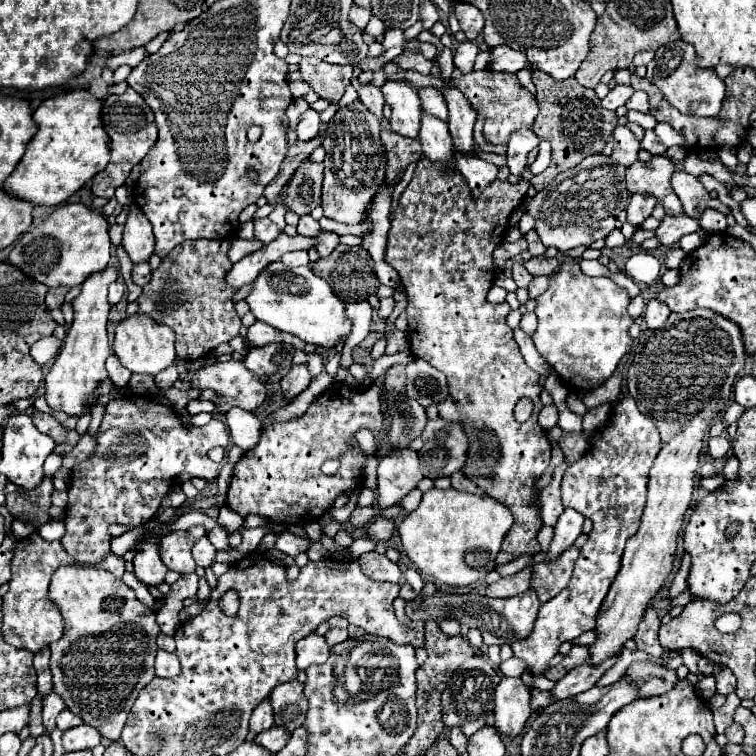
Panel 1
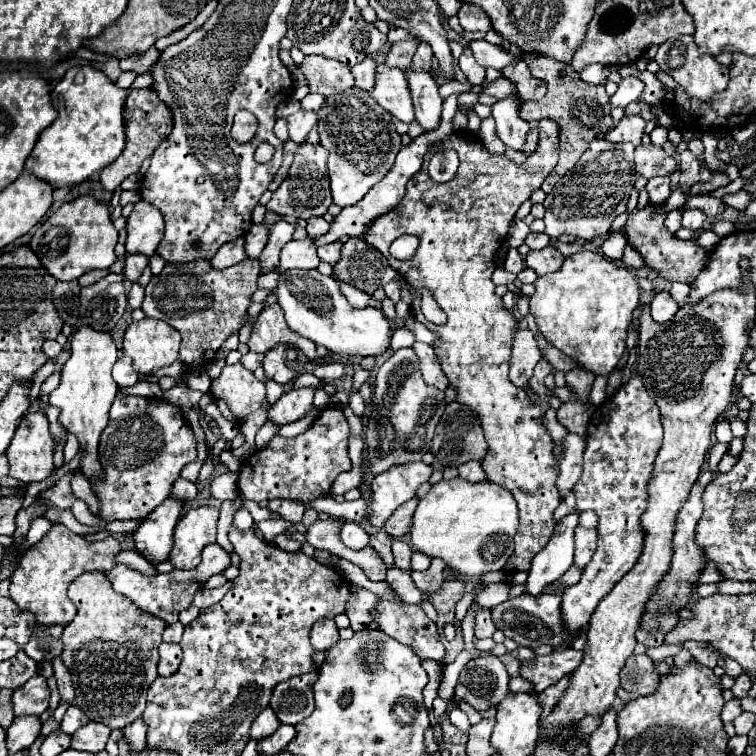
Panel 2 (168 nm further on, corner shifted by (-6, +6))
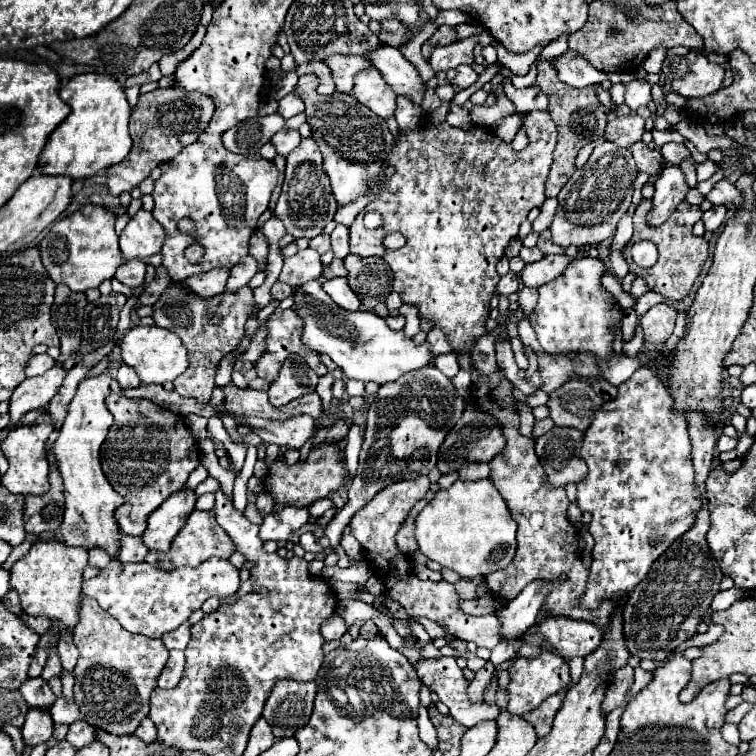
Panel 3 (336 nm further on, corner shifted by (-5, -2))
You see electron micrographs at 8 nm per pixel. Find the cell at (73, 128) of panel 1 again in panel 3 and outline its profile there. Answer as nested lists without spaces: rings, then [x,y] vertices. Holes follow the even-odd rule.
[[[100,73],[76,75],[60,89],[60,97],[72,107],[72,113],[50,135],[38,161],[40,173],[66,175],[72,179],[90,177],[120,163],[130,153],[132,139],[128,135],[128,119],[132,107],[114,77]]]

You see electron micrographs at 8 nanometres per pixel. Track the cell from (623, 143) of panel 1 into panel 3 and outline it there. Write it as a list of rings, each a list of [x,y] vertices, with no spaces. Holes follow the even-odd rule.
[[[624,115],[614,117],[606,125],[606,141],[616,143],[618,147],[630,147],[632,143],[638,143],[644,133],[644,119],[640,115]]]

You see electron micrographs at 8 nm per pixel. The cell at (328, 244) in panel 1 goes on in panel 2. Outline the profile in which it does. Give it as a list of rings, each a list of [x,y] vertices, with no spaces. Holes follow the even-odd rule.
[[[329,243],[325,247],[319,247],[317,253],[319,253],[319,259],[321,261],[327,261],[329,265],[335,265],[337,259],[339,259],[339,251],[341,251],[343,243]]]

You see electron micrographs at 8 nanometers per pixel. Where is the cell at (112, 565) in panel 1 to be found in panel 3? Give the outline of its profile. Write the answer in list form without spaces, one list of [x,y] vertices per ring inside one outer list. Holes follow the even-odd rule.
[[[38,541],[30,547],[26,557],[14,563],[10,571],[10,585],[18,591],[22,609],[28,615],[46,615],[50,619],[58,619],[62,625],[74,627],[80,619],[80,603],[82,603],[82,571],[88,559],[80,559],[78,551],[66,547],[60,541]]]

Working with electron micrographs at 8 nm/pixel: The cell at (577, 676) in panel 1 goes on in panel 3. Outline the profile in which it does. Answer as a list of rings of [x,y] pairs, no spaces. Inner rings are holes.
[[[556,693],[552,697],[548,697],[542,703],[542,707],[538,707],[536,711],[524,715],[524,719],[528,719],[528,723],[532,723],[532,727],[536,729],[536,735],[538,737],[548,735],[548,731],[552,727],[552,719],[554,719],[556,711],[560,709],[560,705],[562,705],[562,697],[560,697],[560,693]]]

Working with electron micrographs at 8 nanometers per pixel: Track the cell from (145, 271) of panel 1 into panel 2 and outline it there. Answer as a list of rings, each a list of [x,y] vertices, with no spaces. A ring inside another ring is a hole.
[[[127,255],[127,263],[125,263],[123,273],[127,275],[129,281],[137,281],[141,277],[143,269],[147,267],[147,263],[149,263],[147,255]]]

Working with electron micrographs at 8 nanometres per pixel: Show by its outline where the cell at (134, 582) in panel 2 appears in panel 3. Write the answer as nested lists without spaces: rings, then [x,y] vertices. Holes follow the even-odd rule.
[[[208,559],[200,567],[172,571],[162,571],[148,563],[110,561],[96,577],[82,583],[82,593],[96,599],[126,631],[160,639],[164,633],[178,629],[208,597],[226,599],[236,595],[240,589],[238,573],[228,559]]]

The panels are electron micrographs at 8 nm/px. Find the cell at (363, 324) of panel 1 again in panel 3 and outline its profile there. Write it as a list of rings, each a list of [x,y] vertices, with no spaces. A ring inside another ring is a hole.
[[[344,277],[326,281],[326,283],[322,285],[322,289],[332,297],[332,301],[334,301],[338,307],[342,307],[342,309],[346,309],[346,311],[358,311],[360,301],[358,301],[358,297],[354,295],[354,291],[350,289],[350,285],[348,285],[348,281],[346,281]]]

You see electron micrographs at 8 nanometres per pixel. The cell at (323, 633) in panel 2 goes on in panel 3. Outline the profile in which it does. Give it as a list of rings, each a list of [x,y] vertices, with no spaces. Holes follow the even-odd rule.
[[[334,613],[328,619],[324,619],[324,623],[320,625],[320,633],[322,633],[322,637],[326,641],[340,639],[346,633],[346,623],[344,623],[344,619],[338,613]]]

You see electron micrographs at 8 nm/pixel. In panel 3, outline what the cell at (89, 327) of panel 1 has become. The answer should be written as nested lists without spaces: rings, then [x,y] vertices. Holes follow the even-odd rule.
[[[104,371],[98,377],[80,381],[74,399],[68,405],[68,415],[60,429],[60,437],[54,443],[52,453],[60,463],[60,475],[64,483],[66,511],[60,525],[60,537],[68,547],[104,549],[112,559],[120,551],[120,531],[114,519],[114,511],[124,503],[124,499],[112,489],[100,467],[100,445],[112,427],[112,415],[106,409],[106,395],[110,393],[112,375]]]

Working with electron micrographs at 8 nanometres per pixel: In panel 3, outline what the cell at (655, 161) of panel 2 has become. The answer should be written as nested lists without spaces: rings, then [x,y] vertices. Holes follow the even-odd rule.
[[[634,143],[630,147],[632,155],[634,155],[634,161],[638,165],[638,171],[646,171],[650,177],[658,175],[664,167],[664,159],[660,155],[660,151],[656,151],[654,147],[648,147],[644,143]]]

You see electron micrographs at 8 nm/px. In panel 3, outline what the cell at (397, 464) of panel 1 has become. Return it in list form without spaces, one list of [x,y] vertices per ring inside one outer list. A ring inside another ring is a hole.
[[[416,477],[412,481],[400,481],[400,483],[392,483],[390,487],[386,487],[384,491],[380,491],[380,495],[376,495],[370,503],[366,503],[360,511],[356,511],[356,515],[350,521],[350,531],[352,535],[358,539],[358,543],[364,549],[364,557],[366,561],[372,565],[374,571],[386,571],[386,573],[376,573],[382,583],[384,589],[382,593],[400,603],[408,615],[422,615],[428,617],[432,621],[436,621],[438,625],[442,625],[446,629],[448,635],[462,639],[462,641],[472,641],[478,647],[496,647],[500,643],[500,623],[496,619],[496,615],[482,615],[482,617],[474,617],[474,615],[466,615],[460,611],[458,607],[458,593],[454,591],[454,585],[440,581],[440,583],[432,583],[432,581],[420,581],[414,575],[414,567],[412,567],[412,559],[406,557],[398,547],[396,547],[396,533],[400,529],[400,525],[404,523],[404,519],[408,517],[410,509],[414,507],[416,501],[424,499],[426,491],[430,487],[428,477]]]

